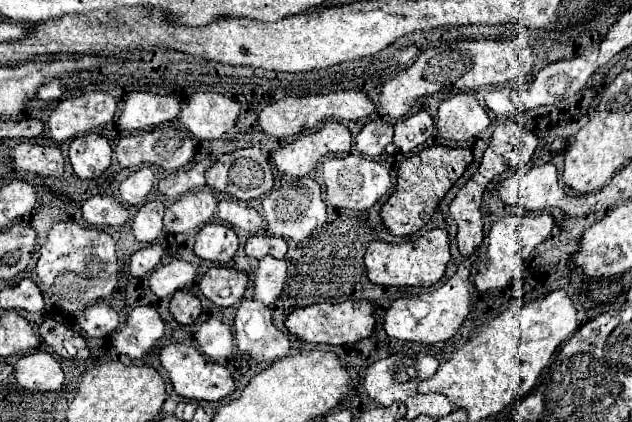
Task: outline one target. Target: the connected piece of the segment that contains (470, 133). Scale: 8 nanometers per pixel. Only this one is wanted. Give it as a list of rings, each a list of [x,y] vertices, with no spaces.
[[[464,92],[444,100],[438,106],[436,120],[438,120],[436,122],[438,134],[452,142],[472,140],[490,124],[488,114],[478,104],[478,100],[472,94]]]

